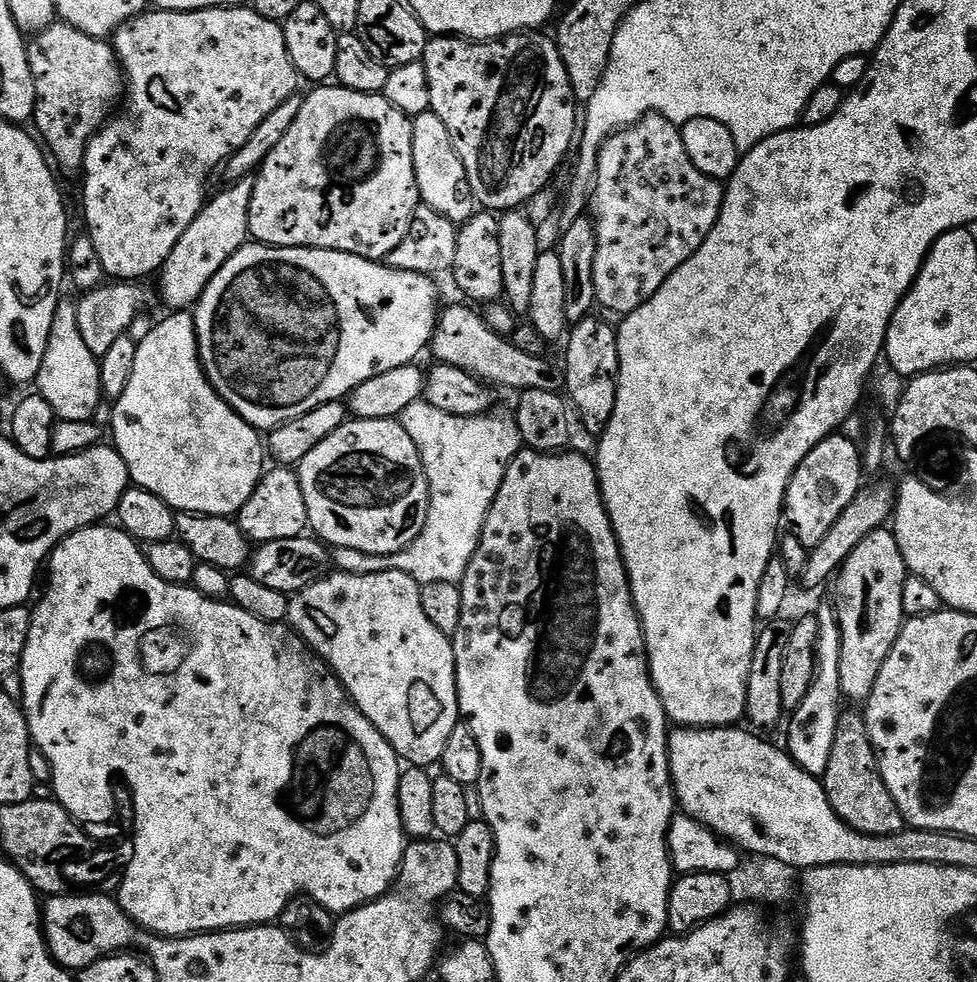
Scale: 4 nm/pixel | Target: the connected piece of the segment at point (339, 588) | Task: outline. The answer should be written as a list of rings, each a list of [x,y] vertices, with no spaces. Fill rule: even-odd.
[[[336,570],[291,597],[288,605],[287,623],[300,633],[300,637],[306,641],[308,647],[317,656],[324,658],[328,667],[336,673],[337,678],[344,685],[344,689],[352,697],[357,710],[380,731],[382,738],[386,738],[386,742],[393,748],[401,761],[412,766],[431,766],[430,764],[436,766],[440,764],[440,759],[444,753],[446,738],[450,738],[450,734],[457,724],[461,723],[462,717],[458,694],[456,693],[456,659],[454,658],[452,641],[449,636],[442,634],[442,630],[438,630],[438,626],[434,626],[434,622],[430,622],[430,618],[426,618],[426,610],[422,610],[420,589],[421,585],[417,584],[414,578],[410,578],[410,574],[393,571],[350,574],[349,572]]]

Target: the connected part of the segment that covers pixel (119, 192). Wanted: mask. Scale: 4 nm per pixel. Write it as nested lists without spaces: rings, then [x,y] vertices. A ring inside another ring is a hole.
[[[255,7],[239,8],[203,8],[197,12],[161,12],[148,10],[135,16],[130,22],[122,25],[114,37],[116,57],[120,60],[120,66],[124,70],[126,81],[126,104],[132,107],[132,116],[124,116],[121,120],[109,119],[108,123],[92,137],[88,148],[84,151],[84,220],[88,223],[87,231],[93,240],[94,249],[98,252],[105,273],[116,282],[140,282],[143,276],[155,277],[163,269],[164,264],[170,258],[174,246],[178,246],[178,238],[190,230],[190,222],[198,218],[198,214],[204,209],[208,192],[208,179],[212,171],[219,169],[228,163],[228,159],[242,146],[248,144],[248,140],[258,130],[260,123],[282,102],[286,102],[291,96],[297,95],[296,80],[298,73],[294,62],[288,53],[283,27],[277,21],[266,18],[256,12]]]

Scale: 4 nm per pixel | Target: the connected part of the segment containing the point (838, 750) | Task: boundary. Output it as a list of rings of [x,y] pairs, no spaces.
[[[841,715],[830,766],[826,766],[822,783],[830,798],[830,806],[834,806],[838,818],[842,818],[842,822],[846,822],[854,830],[867,836],[886,836],[904,831],[904,815],[902,810],[898,810],[882,778],[880,761],[876,759],[876,747],[872,744],[863,715]]]

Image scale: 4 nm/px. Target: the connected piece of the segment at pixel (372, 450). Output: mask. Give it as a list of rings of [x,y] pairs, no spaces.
[[[349,419],[347,424],[343,424],[338,430],[334,430],[334,434],[330,434],[330,438],[326,438],[326,442],[314,446],[314,450],[310,450],[310,454],[306,454],[306,458],[298,466],[298,475],[302,486],[302,494],[306,498],[306,510],[308,511],[308,522],[311,531],[332,548],[349,548],[350,550],[365,552],[371,556],[393,556],[401,552],[406,546],[410,546],[410,542],[414,542],[414,538],[418,538],[418,534],[422,534],[422,530],[426,526],[426,518],[428,517],[428,479],[424,473],[418,446],[414,446],[414,438],[410,438],[410,434],[406,434],[403,423],[399,419]]]

